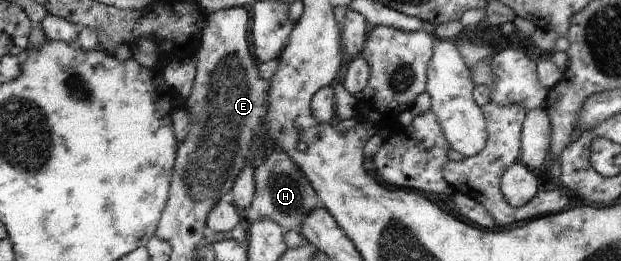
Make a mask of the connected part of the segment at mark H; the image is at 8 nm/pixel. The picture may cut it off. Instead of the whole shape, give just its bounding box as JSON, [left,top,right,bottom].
[248,149,324,233]

